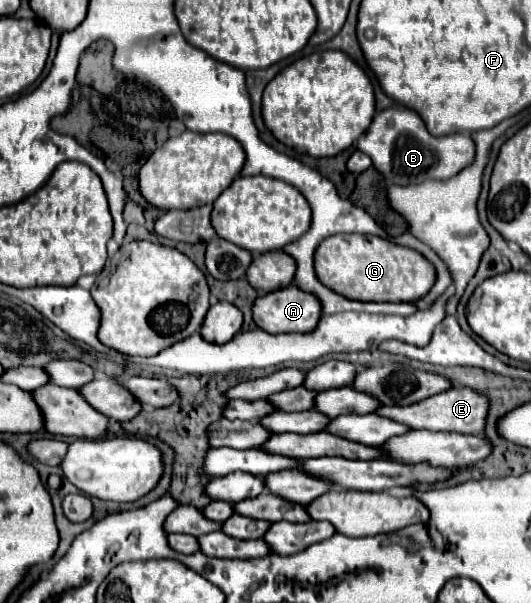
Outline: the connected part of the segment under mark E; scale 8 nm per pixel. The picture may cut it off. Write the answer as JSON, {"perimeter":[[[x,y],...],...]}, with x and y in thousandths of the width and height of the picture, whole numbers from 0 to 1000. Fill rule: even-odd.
{"perimeter":[[[855,642],[847,648],[836,648],[829,655],[817,655],[817,658],[806,658],[791,668],[780,668],[780,672],[765,672],[765,675],[716,675],[716,685],[719,692],[731,692],[738,698],[750,698],[750,701],[761,701],[768,705],[772,711],[806,711],[806,715],[859,715],[859,718],[878,718],[878,721],[904,721],[911,711],[915,711],[915,692],[919,692],[919,678],[923,678],[923,662],[885,642]]]}

